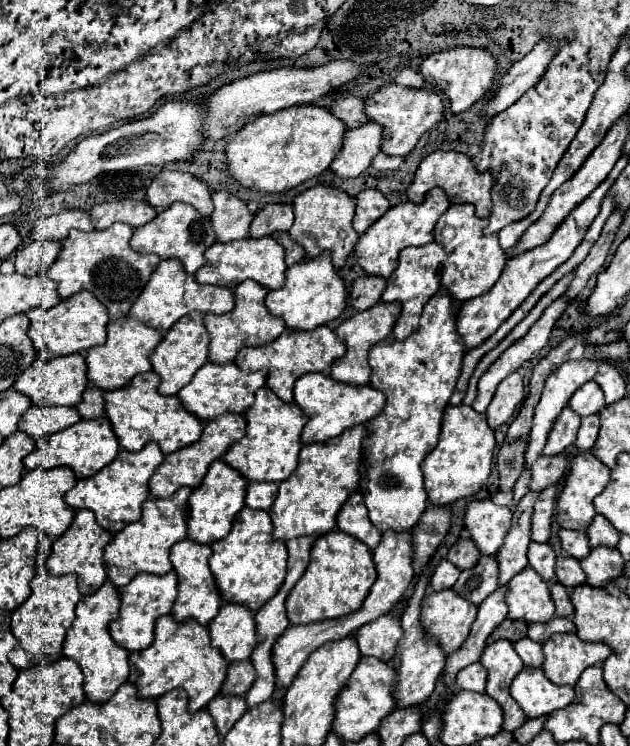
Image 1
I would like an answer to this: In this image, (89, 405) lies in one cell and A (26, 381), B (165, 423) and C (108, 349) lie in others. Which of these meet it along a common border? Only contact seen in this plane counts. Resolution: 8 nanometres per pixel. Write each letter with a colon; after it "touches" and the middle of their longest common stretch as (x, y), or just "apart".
A: touches (81, 394)
B: touches (103, 402)
C: touches (96, 386)

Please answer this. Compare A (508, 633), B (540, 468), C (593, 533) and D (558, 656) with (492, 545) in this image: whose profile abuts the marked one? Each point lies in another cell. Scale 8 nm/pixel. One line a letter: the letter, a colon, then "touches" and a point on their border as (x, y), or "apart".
A: apart
B: apart
C: apart
D: apart

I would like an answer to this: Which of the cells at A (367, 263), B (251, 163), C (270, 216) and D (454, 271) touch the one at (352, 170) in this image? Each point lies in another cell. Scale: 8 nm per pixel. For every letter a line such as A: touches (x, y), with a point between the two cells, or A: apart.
A: apart
B: touches (339, 149)
C: apart
D: apart

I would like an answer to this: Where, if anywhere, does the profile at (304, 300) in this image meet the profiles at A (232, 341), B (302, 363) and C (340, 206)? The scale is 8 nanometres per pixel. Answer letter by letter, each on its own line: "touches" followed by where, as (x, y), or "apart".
A: touches (271, 313)
B: touches (305, 330)
C: touches (330, 256)

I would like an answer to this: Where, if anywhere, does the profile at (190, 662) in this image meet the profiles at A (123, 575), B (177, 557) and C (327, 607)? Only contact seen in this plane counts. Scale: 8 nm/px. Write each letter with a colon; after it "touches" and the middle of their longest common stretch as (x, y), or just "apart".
A: apart
B: touches (187, 620)
C: apart

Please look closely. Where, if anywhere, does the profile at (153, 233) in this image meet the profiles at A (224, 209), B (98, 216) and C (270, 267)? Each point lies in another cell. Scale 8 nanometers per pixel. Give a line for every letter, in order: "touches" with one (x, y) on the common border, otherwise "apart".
A: touches (212, 228)
B: touches (147, 222)
C: touches (204, 257)

